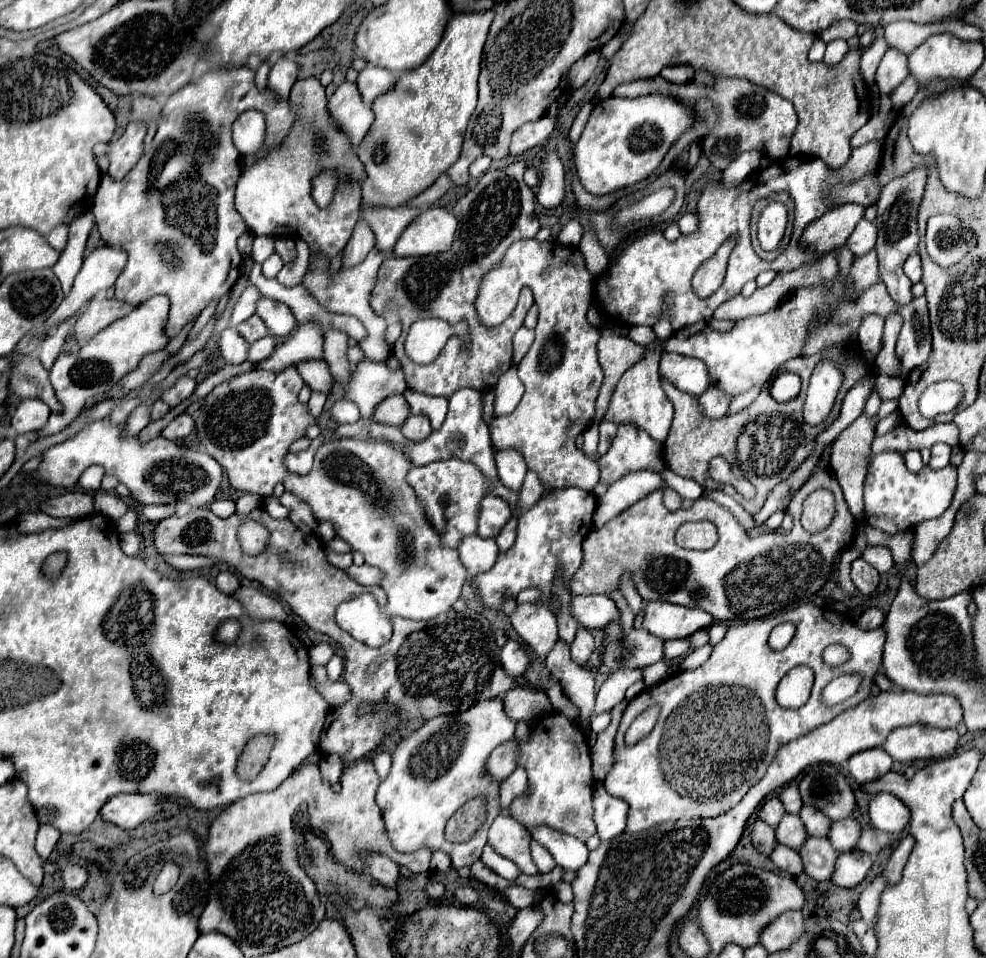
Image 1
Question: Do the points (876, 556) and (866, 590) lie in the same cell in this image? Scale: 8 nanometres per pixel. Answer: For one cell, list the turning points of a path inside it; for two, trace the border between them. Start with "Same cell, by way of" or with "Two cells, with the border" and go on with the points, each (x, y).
Two cells, with the border (862, 557), (870, 565), (872, 565), (872, 567), (875, 567), (881, 575)

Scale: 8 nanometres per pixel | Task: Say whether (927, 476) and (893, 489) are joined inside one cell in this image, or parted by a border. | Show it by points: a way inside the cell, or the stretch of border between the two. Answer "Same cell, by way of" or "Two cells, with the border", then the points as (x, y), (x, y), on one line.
Same cell, by way of (931, 485), (916, 485), (897, 485)

